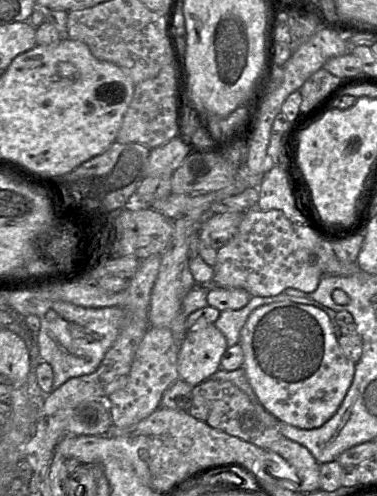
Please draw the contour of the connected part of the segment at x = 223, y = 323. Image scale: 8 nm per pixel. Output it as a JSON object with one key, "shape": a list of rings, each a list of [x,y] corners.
{"shape":[[[280,293],[270,297],[251,296],[246,306],[238,310],[224,310],[220,312],[220,315],[214,325],[223,333],[226,338],[228,347],[232,347],[239,342],[240,331],[244,326],[248,316],[258,307],[280,302],[291,301],[294,303],[300,303],[305,305],[311,305],[324,311],[331,322],[333,332],[337,339],[342,336],[340,326],[336,322],[336,312],[321,303],[308,298],[296,297]]]}

